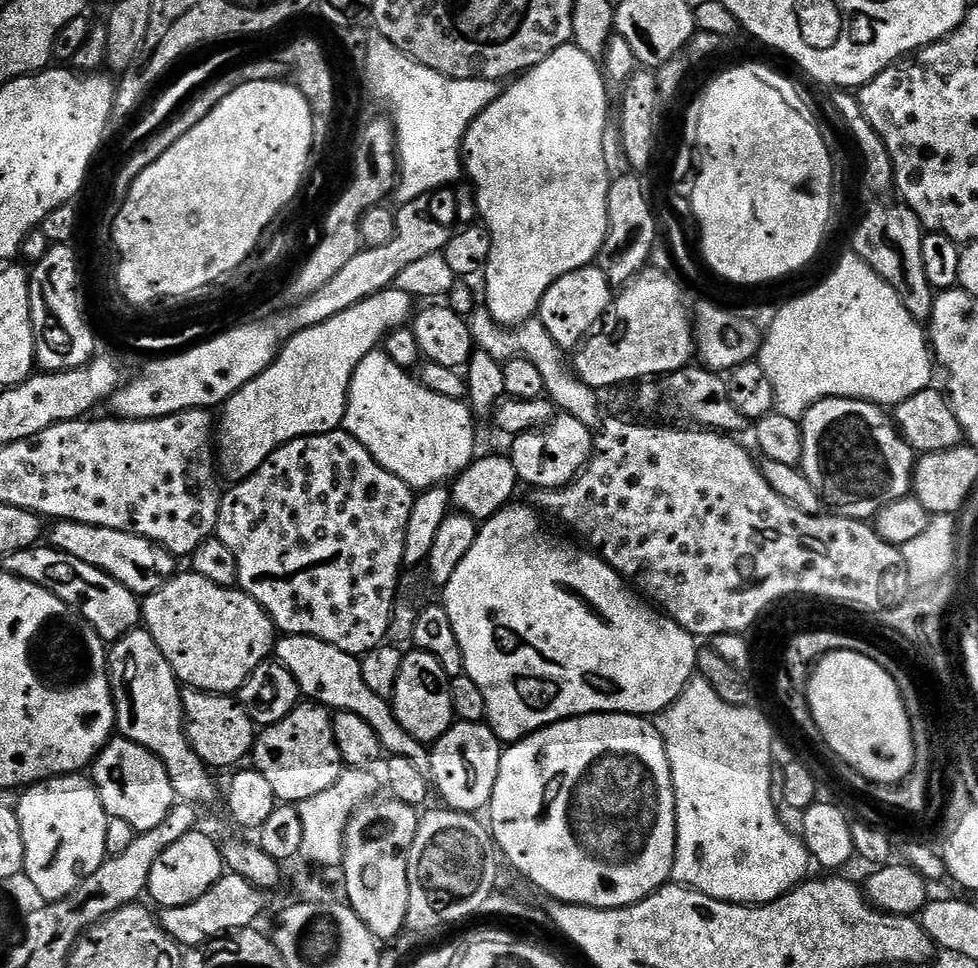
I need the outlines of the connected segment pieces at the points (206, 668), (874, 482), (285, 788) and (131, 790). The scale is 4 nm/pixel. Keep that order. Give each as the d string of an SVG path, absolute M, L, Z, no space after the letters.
M191 570L182 572L173 575L171 580L164 581L156 592L143 597L143 627L154 638L158 650L166 654L166 662L170 662L181 685L213 694L239 693L246 678L250 678L250 674L258 670L263 660L273 655L278 629L261 604L247 596L245 592L241 592L239 587L214 586L210 578L202 578L197 572Z
M831 396L825 400L820 400L814 406L810 406L810 410L805 414L802 421L804 430L804 459L802 461L802 471L805 478L813 486L820 499L833 513L841 516L848 516L852 520L871 521L879 512L886 506L890 506L890 502L898 502L902 497L909 495L912 491L912 472L916 468L918 459L917 453L913 452L912 448L902 438L902 434L896 429L895 419L891 415L888 416L883 407L879 404L871 404L868 400L855 400L854 398L842 398L841 396Z
M302 702L294 711L286 714L286 718L282 718L282 722L267 725L257 735L250 760L251 763L256 763L253 764L255 771L260 772L262 778L266 778L266 782L270 782L277 801L296 806L306 798L314 798L314 794L322 794L322 790L330 790L330 786L334 786L334 782L338 782L342 771L342 761L338 746L334 742L332 716L329 709L315 702Z
M123 738L109 740L91 765L91 772L96 793L102 798L102 806L109 817L130 822L138 834L154 830L154 826L166 822L170 810L178 803L170 774L166 774L166 766L162 766L160 759L141 744Z

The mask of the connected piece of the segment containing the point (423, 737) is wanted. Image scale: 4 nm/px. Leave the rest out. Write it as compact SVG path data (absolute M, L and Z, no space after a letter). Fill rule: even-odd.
M412 650L412 653L409 651L405 655L390 703L398 722L402 722L402 730L406 730L410 738L418 738L418 742L431 746L442 738L442 734L452 729L454 713L450 702L451 685L446 670L442 670L442 662L438 662L434 654Z

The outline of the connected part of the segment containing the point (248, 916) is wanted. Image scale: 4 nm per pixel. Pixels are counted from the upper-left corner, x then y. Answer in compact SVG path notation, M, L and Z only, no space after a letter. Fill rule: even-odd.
M225 874L213 888L202 894L202 898L186 906L160 908L158 919L172 940L185 949L196 950L219 937L239 932L241 928L253 927L264 912L264 896L265 893L246 882L246 878Z

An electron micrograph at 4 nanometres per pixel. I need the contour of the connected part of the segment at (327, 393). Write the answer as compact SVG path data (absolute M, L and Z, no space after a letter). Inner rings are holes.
M395 286L384 288L378 294L350 306L350 310L342 310L342 314L334 314L334 318L296 332L285 340L271 366L246 382L246 386L242 386L242 390L234 393L222 406L221 416L218 416L218 432L224 437L218 440L218 468L223 479L228 482L244 480L259 470L270 454L291 440L337 431L344 422L350 382L358 362L362 362L366 354L377 351L390 333L405 327L413 319L412 304L413 296L402 289Z

